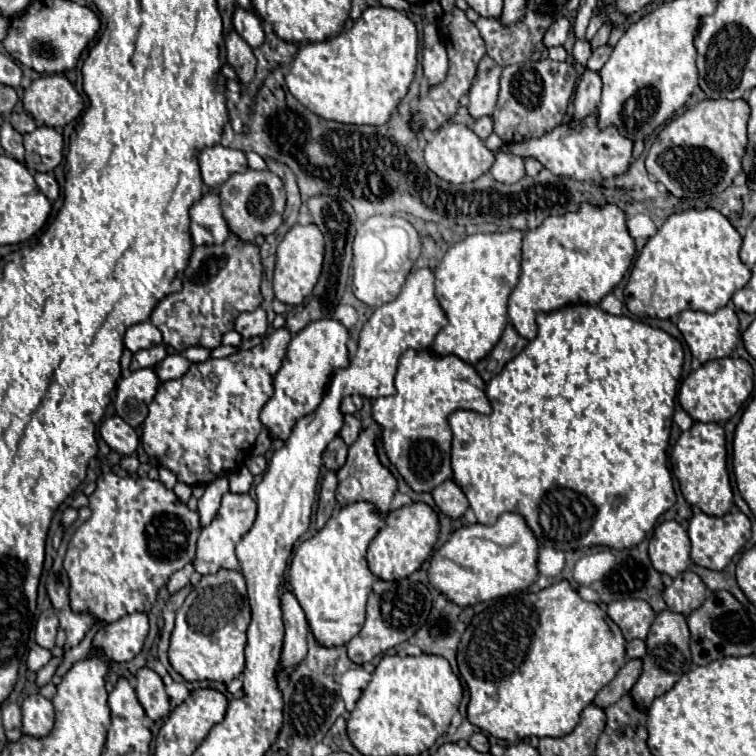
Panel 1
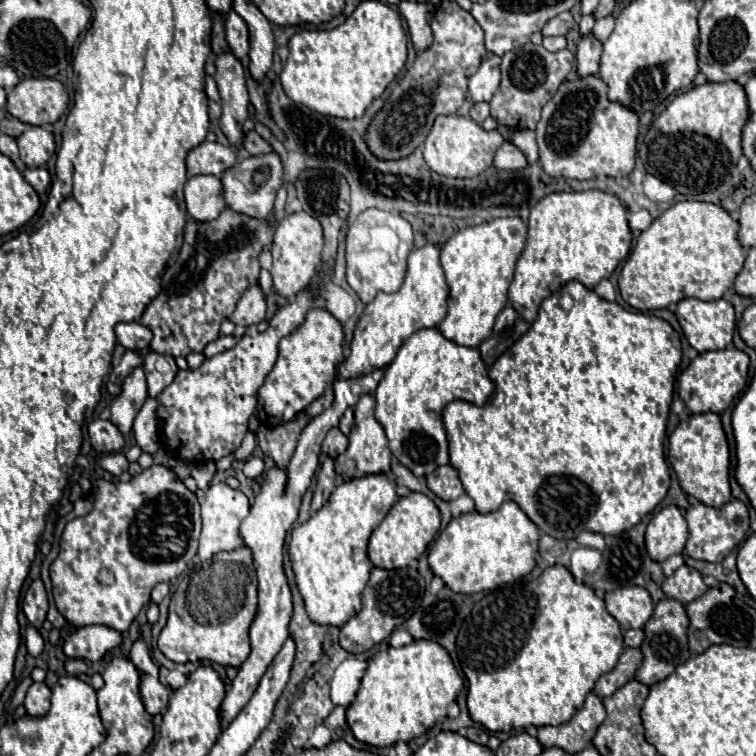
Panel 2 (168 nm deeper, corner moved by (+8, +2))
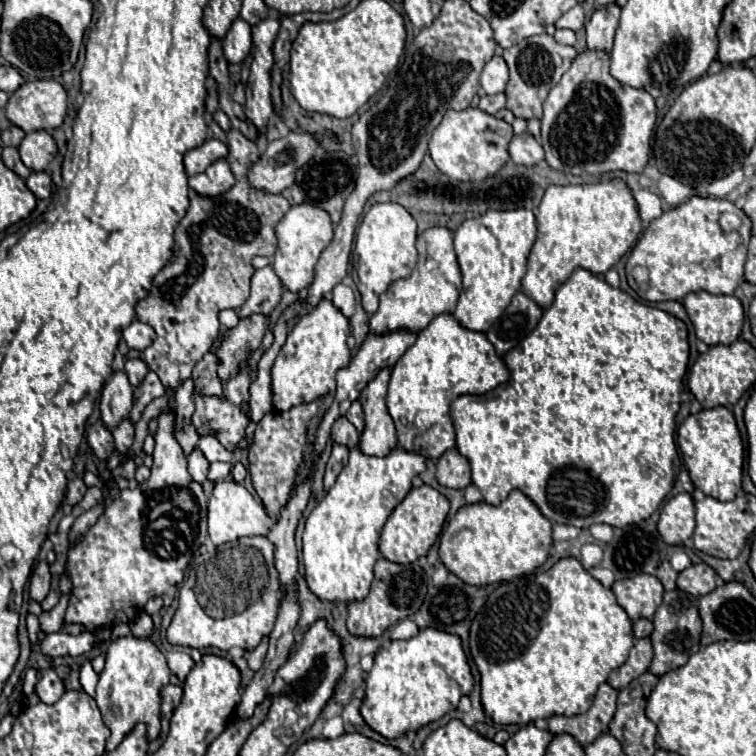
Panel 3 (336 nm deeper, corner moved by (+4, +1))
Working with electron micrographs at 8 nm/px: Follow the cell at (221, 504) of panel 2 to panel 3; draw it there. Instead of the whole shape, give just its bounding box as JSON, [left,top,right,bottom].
[208,481,272,545]

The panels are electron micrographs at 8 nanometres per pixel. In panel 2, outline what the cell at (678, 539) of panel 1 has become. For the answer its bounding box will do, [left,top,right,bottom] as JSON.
[646,506,688,562]

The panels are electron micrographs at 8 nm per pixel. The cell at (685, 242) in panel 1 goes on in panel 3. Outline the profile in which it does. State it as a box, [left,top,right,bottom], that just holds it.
[626,197,752,303]

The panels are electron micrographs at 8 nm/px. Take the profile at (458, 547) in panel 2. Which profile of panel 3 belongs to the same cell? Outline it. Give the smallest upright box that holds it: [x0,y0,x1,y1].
[440,489,552,585]

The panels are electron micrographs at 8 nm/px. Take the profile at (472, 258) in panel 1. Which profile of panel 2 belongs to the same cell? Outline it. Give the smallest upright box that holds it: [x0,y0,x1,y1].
[438,218,526,348]

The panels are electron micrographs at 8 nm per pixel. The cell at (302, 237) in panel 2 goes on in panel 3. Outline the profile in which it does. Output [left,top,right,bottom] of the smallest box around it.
[274,203,332,293]

